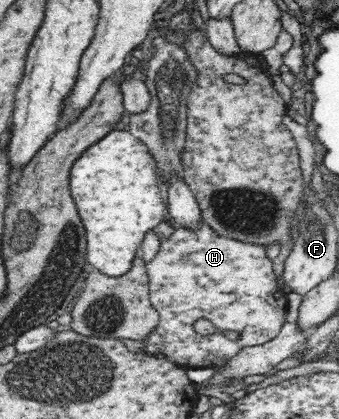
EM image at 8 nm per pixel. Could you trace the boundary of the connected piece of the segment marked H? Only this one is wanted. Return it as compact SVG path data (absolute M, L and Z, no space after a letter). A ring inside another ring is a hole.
M203 219L195 227L181 226L169 232L167 239L161 238L159 253L146 263L146 272L150 287L150 302L160 315L153 331L147 338L139 341L144 346L144 354L151 357L165 358L186 369L220 369L234 359L243 347L254 347L273 340L286 322L287 294L279 288L273 274L273 262L267 256L265 245L219 235ZM199 319L209 320L217 328L217 332L206 336L199 335L194 329L195 322ZM225 331L237 331L241 336L239 341L226 339L223 336Z

